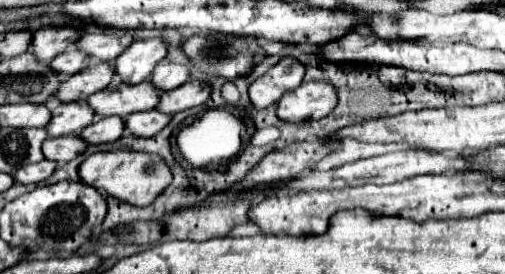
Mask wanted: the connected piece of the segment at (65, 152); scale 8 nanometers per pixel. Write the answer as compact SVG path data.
M80 134L72 136L58 136L58 138L46 138L42 144L42 152L48 160L58 162L60 166L74 160L82 152L86 152L88 142Z

